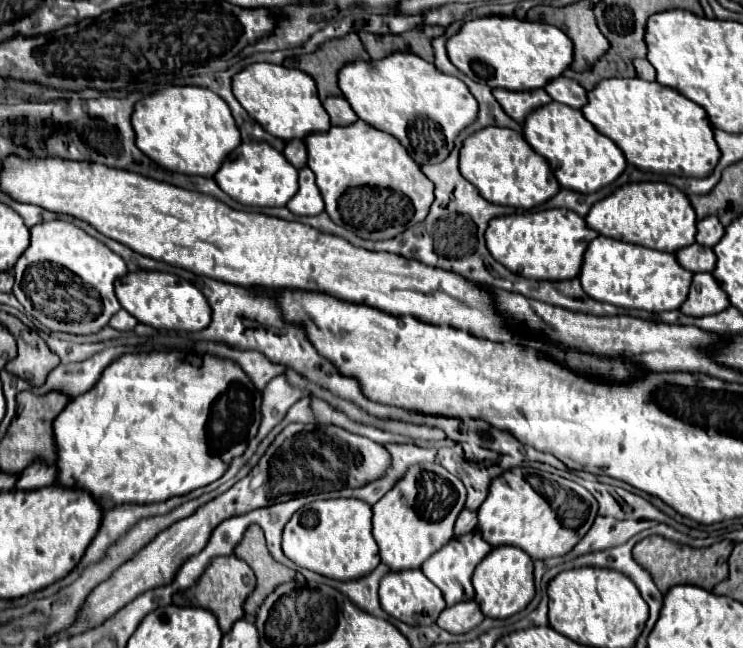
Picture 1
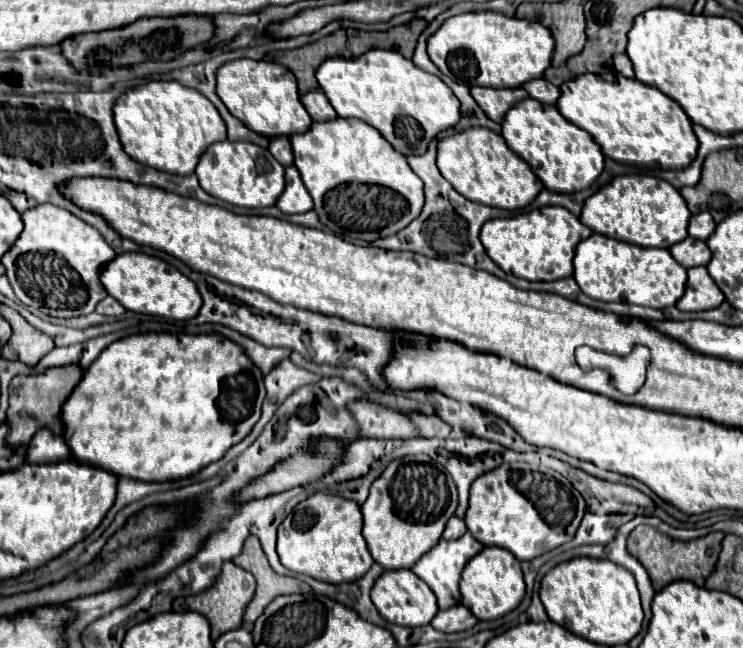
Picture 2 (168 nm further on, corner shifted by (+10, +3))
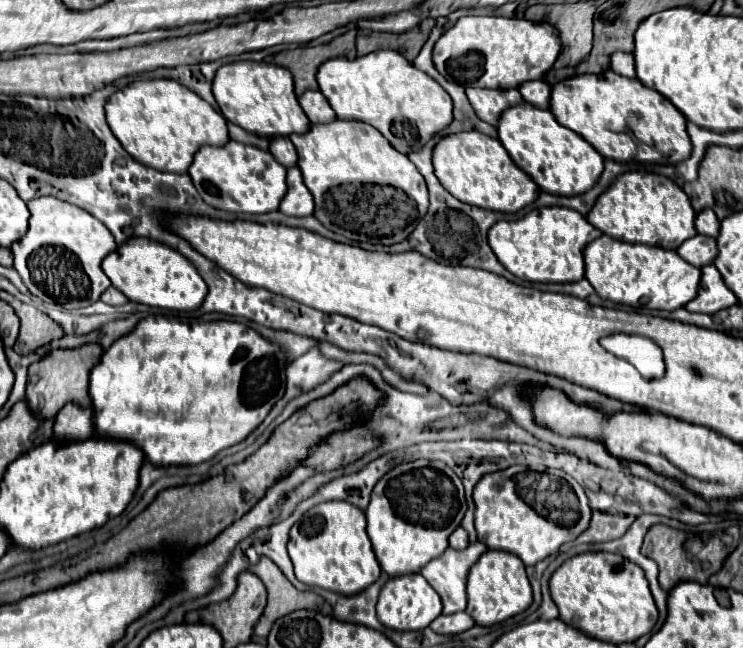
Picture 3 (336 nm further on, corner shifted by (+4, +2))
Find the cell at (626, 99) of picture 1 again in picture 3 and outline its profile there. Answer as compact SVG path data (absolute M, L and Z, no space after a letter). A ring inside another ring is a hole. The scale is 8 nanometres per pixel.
M607 70L601 75L577 75L571 79L563 79L551 87L549 111L563 127L581 135L589 145L595 147L605 159L613 159L619 163L641 161L641 163L679 163L685 161L691 153L691 139L685 129L685 117L667 101L663 95L647 89L637 79L629 79Z

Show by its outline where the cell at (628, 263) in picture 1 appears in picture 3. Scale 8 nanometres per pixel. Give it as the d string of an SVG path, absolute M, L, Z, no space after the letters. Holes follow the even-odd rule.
M601 235L585 249L585 277L601 299L649 309L679 309L697 297L701 269L683 261L677 251L633 245Z

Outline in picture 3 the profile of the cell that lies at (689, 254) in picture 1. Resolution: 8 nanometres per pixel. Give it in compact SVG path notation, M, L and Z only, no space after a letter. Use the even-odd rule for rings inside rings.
M695 235L691 239L687 239L677 253L689 261L695 267L705 267L711 265L713 259L717 257L717 243L713 237L705 237L705 235Z

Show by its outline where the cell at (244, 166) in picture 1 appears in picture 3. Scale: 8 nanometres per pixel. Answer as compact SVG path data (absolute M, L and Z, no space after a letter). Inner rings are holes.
M229 141L223 147L203 145L187 171L201 199L229 213L269 213L275 211L285 195L285 167L279 165L269 151L239 141Z

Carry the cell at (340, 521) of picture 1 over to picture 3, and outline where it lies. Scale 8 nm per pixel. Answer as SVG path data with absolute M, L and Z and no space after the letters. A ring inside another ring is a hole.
M327 501L309 509L291 529L289 557L295 567L295 577L301 583L343 595L355 595L367 589L381 575L365 531L365 513L347 501Z

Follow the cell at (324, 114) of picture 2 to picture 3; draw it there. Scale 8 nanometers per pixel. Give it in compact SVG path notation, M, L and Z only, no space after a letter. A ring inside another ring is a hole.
M305 91L299 97L299 105L311 123L329 123L337 117L327 99L319 91Z

